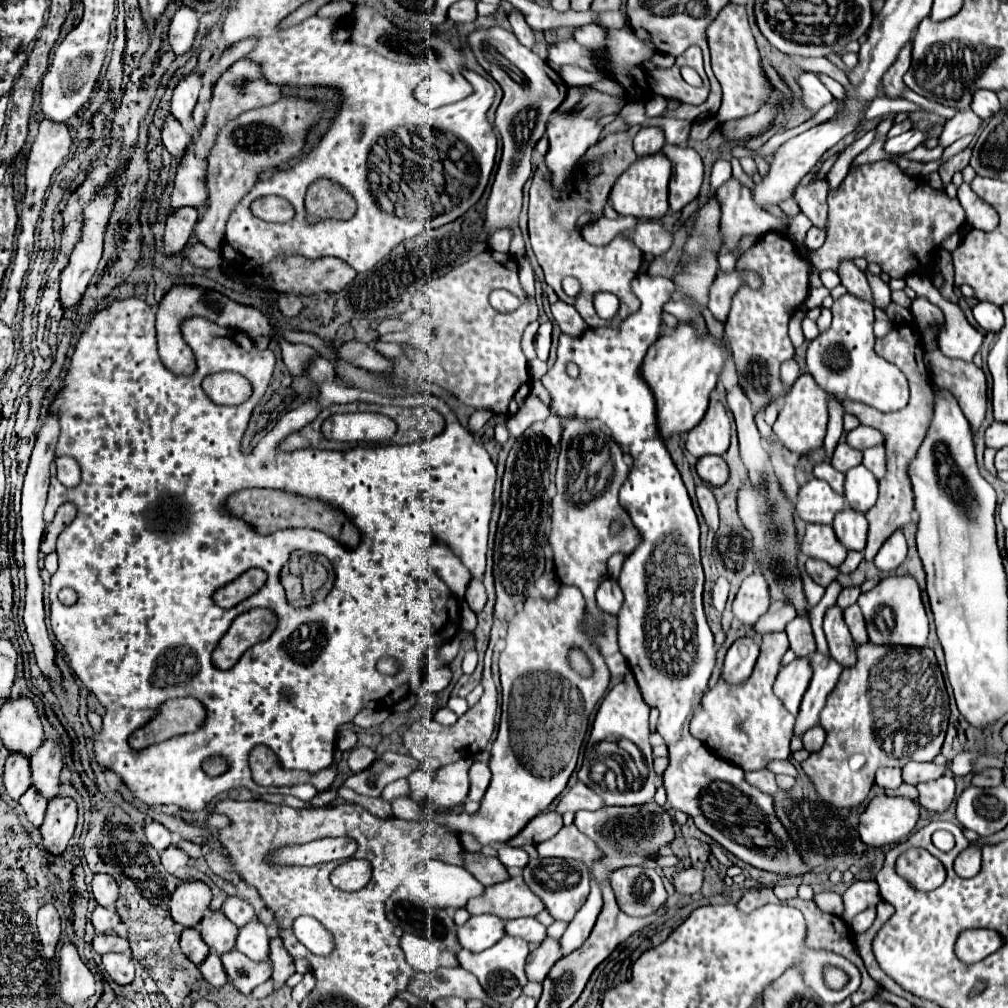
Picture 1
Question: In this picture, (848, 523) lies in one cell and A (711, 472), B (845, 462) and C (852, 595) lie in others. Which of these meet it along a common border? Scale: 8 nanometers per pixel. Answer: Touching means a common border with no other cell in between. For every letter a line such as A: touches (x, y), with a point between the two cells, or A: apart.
A: apart
B: apart
C: apart

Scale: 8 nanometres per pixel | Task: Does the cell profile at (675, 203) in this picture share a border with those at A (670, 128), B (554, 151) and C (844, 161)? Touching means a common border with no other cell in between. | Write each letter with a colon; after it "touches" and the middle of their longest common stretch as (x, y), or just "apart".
A: touches (675, 144)
B: apart
C: apart

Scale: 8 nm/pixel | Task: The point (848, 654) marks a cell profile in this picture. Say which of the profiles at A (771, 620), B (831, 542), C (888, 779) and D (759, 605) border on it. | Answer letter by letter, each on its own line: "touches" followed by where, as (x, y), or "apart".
A: apart
B: apart
C: apart
D: apart

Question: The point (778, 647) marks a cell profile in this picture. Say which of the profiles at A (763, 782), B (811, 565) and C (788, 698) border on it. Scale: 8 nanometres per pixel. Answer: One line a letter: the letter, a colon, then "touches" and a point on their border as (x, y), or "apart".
A: touches (754, 770)
B: apart
C: touches (778, 697)

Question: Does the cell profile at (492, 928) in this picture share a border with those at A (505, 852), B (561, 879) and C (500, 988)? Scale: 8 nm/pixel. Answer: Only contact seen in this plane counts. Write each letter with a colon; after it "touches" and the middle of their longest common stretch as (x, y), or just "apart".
A: apart
B: apart
C: touches (484, 949)

